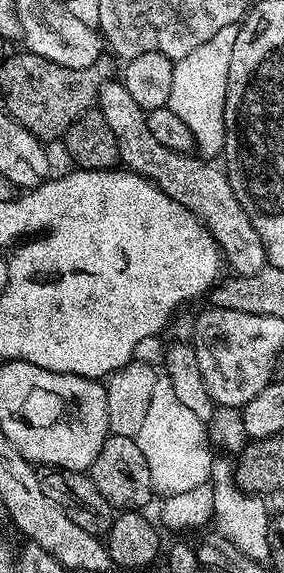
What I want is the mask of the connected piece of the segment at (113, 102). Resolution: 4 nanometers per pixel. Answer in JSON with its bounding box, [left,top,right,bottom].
[96,80,267,276]

